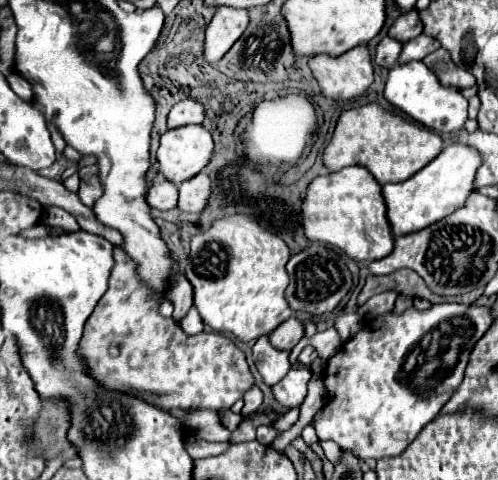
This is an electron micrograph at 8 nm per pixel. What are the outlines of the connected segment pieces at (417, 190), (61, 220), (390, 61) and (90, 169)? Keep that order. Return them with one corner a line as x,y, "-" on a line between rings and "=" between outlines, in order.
450,144
412,178
398,184
384,184
382,190
394,236
422,230
442,220
444,216
450,216
452,212
456,212
456,208
462,208
464,200
468,200
468,196
476,192
474,178
480,164
482,156
476,148
466,144
=
56,206
44,210
44,220
46,220
48,224
52,224
52,226
64,228
66,232
78,232
78,230
80,230
80,224
76,222
76,218
72,218
70,212
66,212
66,210
62,210
62,208
56,208
=
384,36
380,40
380,44
376,46
376,54
374,54
374,62
382,68
392,68
400,56
402,44
390,36
=
82,166
80,172
80,200
86,204
86,206
94,206
96,200
102,196
102,184
100,184
100,178
98,178
98,168
96,166

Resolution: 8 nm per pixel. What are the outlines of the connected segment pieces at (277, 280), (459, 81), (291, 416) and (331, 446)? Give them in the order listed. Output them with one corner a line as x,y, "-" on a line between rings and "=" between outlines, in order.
234,214
216,220
206,232
196,234
192,238
190,258
184,266
184,274
194,286
194,304
202,320
216,332
232,332
242,342
248,342
264,334
270,334
284,320
294,316
294,310
290,308
284,294
288,286
288,272
286,272
288,260
290,260
290,250
280,236
262,228
252,216
=
438,48
436,52
428,54
422,62
426,62
426,66
440,78
442,84
446,86
458,86
458,88
470,88
476,84
476,78
464,70
464,68
458,68
452,60
450,60
450,54
444,52
444,48
=
292,408
290,412
282,414
272,426
274,426
278,432
286,432
288,428
292,428
292,426
296,424
296,420
298,420
298,408
=
320,442
322,444
322,448
324,448
324,454
326,454
326,458
332,462
332,464
336,464
340,458
342,458
342,450
340,450
340,446
338,444
334,444
334,442

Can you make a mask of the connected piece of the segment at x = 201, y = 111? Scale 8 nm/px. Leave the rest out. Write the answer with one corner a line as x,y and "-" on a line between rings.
182,100
168,114
168,128
180,128
186,124
202,124
206,118
206,108
198,100

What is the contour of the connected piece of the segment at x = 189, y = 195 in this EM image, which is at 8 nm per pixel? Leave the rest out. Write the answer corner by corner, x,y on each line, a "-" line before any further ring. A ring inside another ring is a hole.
202,170
198,176
186,180
180,184
180,198
178,198
178,208
184,212
202,212
208,204
210,198
210,178

